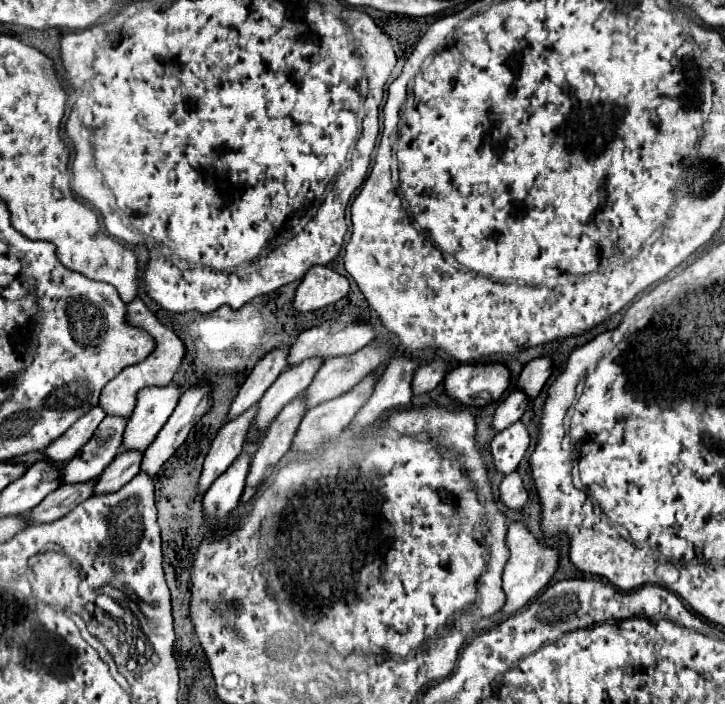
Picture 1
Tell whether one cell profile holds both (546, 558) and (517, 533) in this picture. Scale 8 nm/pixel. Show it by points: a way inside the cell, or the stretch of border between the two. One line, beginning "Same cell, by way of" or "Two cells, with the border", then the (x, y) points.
Same cell, by way of (528, 549)

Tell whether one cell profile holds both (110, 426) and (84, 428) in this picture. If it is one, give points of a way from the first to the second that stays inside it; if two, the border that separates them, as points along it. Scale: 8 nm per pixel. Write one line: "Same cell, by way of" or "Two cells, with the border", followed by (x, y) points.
Two cells, with the border (61, 464), (69, 462), (76, 456), (84, 447), (84, 444), (94, 435), (100, 422), (107, 415)

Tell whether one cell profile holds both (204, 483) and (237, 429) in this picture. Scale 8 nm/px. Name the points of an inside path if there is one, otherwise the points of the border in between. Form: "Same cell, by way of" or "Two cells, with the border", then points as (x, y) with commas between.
Same cell, by way of (226, 434)

